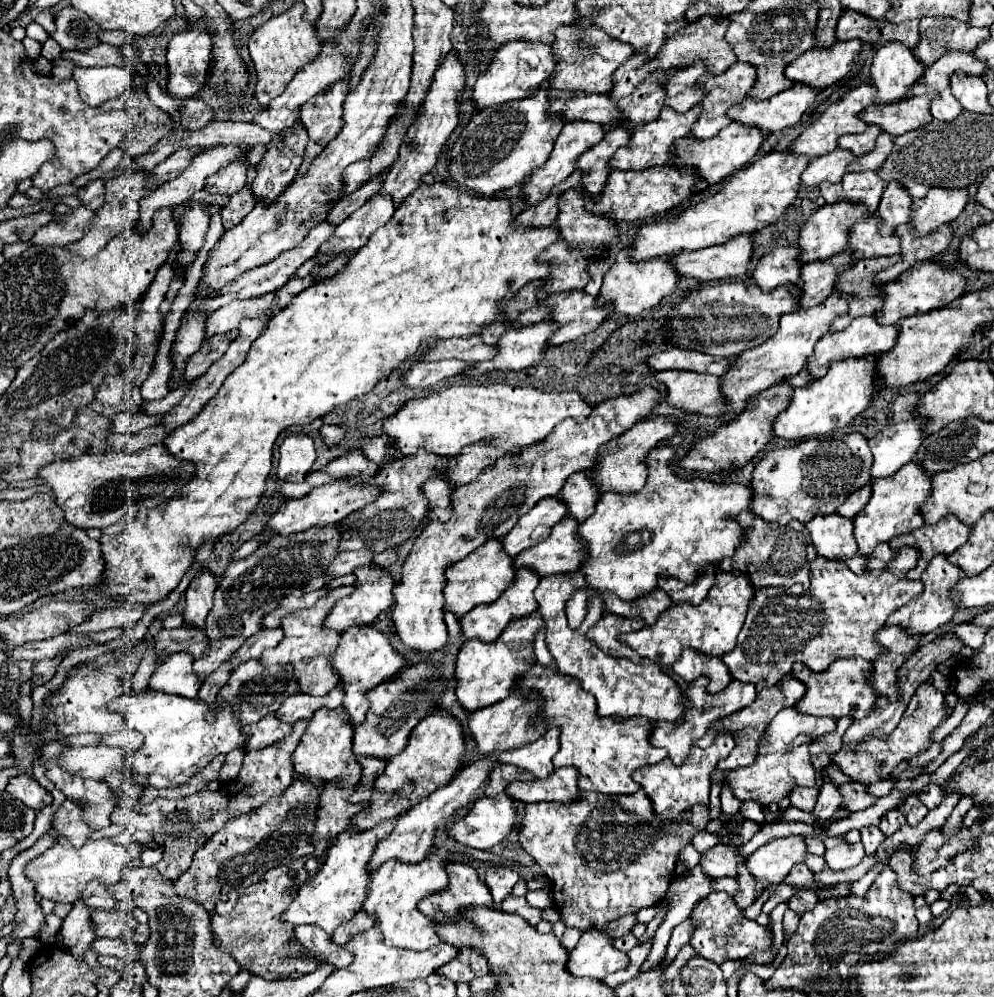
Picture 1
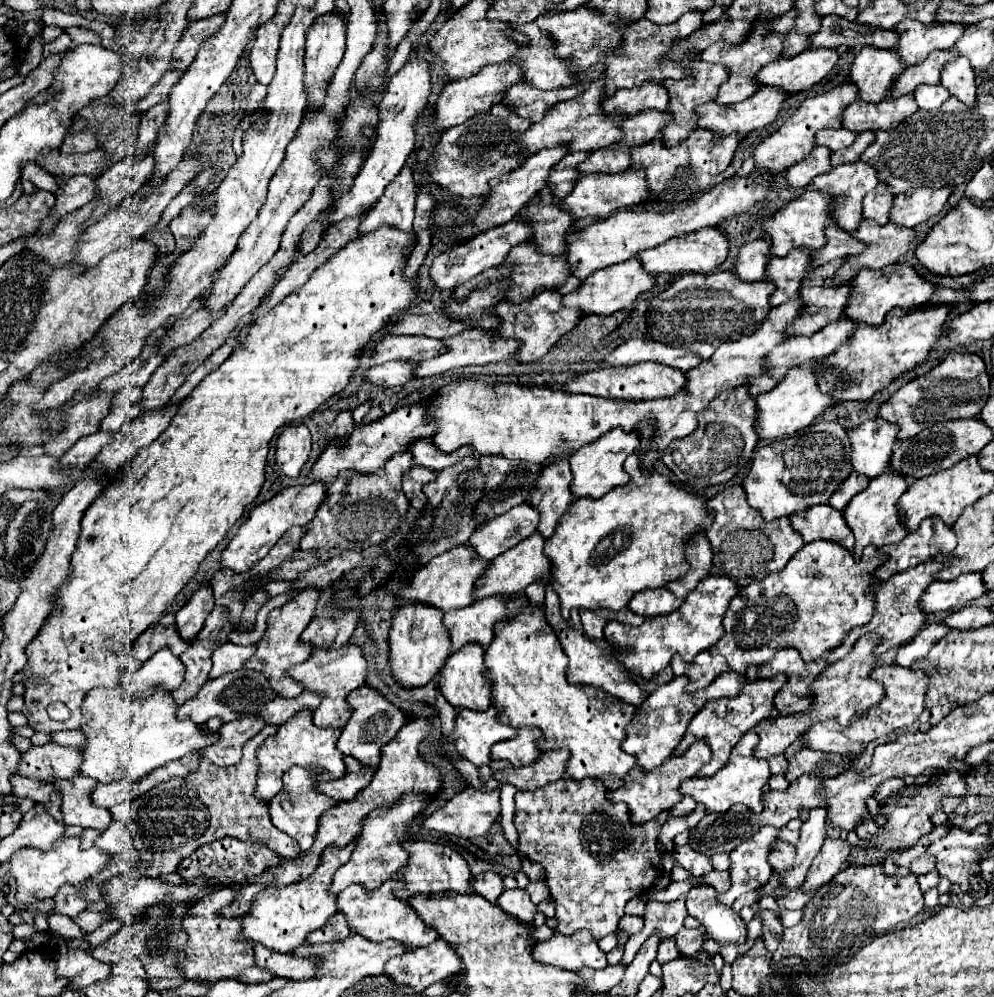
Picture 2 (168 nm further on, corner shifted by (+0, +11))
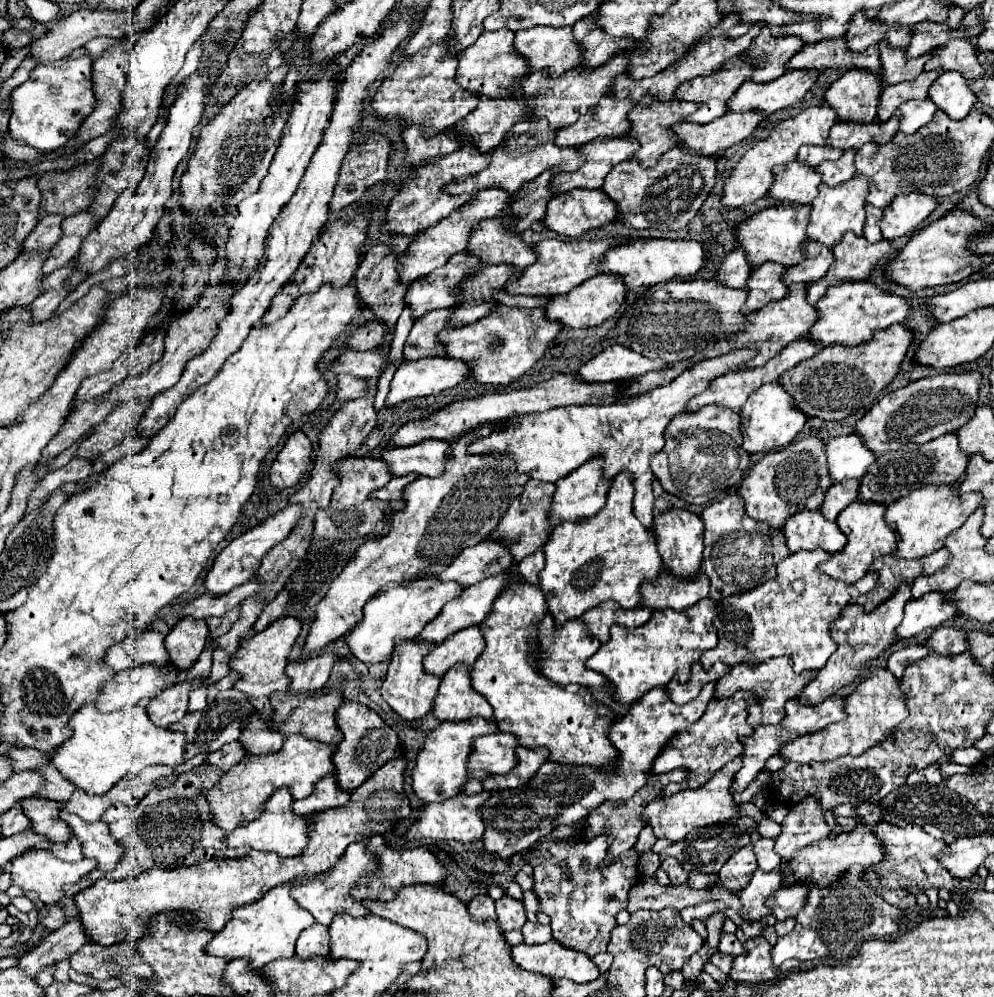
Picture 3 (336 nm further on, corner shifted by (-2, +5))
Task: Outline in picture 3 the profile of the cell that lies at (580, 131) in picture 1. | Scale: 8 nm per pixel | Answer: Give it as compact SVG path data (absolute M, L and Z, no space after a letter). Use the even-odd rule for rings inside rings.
M486 188L486 190L480 190L478 194L474 194L464 206L454 210L448 218L440 220L436 226L432 226L432 228L414 236L408 250L404 254L400 254L400 266L398 266L400 268L398 270L400 282L410 284L418 278L428 276L432 270L444 266L450 256L464 250L464 246L468 244L468 230L472 230L472 226L476 226L476 222L480 222L484 218L504 216L504 214L508 214L508 208L510 208L510 198L508 198L508 194L504 194L504 190Z

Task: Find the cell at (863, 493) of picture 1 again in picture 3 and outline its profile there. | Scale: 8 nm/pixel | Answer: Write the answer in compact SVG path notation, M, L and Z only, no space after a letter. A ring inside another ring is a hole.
M844 480L844 482L836 482L828 488L828 494L824 496L824 502L822 502L822 508L820 512L824 514L826 520L834 522L836 516L856 500L856 486L858 480Z

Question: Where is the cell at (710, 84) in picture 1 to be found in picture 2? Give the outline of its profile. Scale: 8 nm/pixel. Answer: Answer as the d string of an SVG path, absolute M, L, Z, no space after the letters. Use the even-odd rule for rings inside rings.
M700 62L698 68L694 68L694 74L682 80L664 80L662 84L666 84L668 92L670 92L670 108L668 112L674 112L674 122L670 122L664 130L662 130L662 138L664 144L672 146L672 144L680 144L682 140L686 140L686 136L698 128L698 114L696 114L696 106L716 100L720 84L724 84L728 80L728 68L722 64L710 64L710 62Z

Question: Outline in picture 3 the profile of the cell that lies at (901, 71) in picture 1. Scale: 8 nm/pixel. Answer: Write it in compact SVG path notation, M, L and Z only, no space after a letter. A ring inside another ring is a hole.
M850 70L830 84L824 100L836 110L840 122L874 122L878 100L880 100L880 76L860 74L860 70Z

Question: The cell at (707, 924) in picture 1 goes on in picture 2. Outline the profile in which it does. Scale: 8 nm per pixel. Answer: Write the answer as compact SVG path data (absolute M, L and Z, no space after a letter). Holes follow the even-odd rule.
M694 886L686 898L688 914L694 916L720 946L746 942L746 922L734 908L718 902L718 890L712 886Z

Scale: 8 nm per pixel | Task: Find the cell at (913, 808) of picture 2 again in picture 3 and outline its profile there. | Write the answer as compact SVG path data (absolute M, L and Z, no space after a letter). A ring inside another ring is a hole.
M858 824L854 832L840 834L836 838L826 838L820 842L814 842L812 846L806 846L802 850L796 850L790 858L790 876L784 876L782 886L794 886L794 884L812 884L812 886L830 886L834 884L848 866L860 864L860 866L872 866L882 860L880 844L876 836L872 834L872 826Z

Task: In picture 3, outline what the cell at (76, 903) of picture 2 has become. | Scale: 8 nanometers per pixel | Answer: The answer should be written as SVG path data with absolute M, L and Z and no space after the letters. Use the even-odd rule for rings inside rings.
M52 904L52 906L44 906L38 912L38 922L42 924L42 928L46 930L56 930L64 924L64 912L60 910L60 906Z

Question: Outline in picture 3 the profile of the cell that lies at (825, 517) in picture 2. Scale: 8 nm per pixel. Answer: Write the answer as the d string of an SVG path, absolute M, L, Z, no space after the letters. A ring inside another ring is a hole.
M800 510L800 514L788 518L788 522L782 528L782 534L792 554L798 550L816 550L816 548L834 554L840 552L846 544L846 538L836 526L836 522L828 522L820 512L810 510Z

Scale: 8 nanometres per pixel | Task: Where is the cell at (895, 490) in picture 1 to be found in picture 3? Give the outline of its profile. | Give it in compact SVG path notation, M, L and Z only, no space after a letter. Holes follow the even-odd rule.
M852 502L850 506L846 506L842 510L842 514L836 518L836 524L846 534L848 542L840 552L832 554L832 558L828 562L820 564L820 570L836 580L852 584L866 574L868 566L878 556L894 554L896 534L892 534L892 530L888 530L888 524L884 522L884 510L886 510L886 506L860 506L860 502Z

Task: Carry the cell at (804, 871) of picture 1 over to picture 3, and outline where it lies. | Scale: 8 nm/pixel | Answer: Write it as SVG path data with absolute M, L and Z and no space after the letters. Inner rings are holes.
M760 838L756 844L754 844L754 854L758 858L758 868L764 870L764 872L770 872L774 868L780 866L782 858L774 852L774 840L766 840L766 838Z

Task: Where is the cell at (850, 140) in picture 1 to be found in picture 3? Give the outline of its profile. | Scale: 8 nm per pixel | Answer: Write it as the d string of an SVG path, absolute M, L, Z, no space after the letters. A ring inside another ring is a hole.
M802 146L798 150L796 160L802 162L802 164L806 164L806 166L816 168L824 160L836 160L836 158L840 158L840 154L842 154L842 150L832 150L828 146Z

